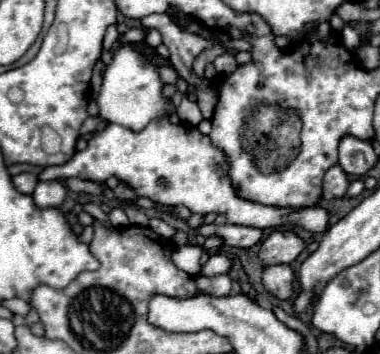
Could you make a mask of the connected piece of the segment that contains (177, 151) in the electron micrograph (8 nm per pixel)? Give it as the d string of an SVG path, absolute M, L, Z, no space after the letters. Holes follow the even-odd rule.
M157 118L151 120L141 132L133 132L127 130L119 124L107 124L105 130L95 132L89 142L87 148L81 152L75 152L75 156L61 166L49 166L43 168L43 172L39 174L39 180L65 180L65 178L85 178L85 180L93 180L93 182L105 182L107 178L115 176L123 182L127 182L131 188L135 188L135 192L139 196L147 196L153 202L159 204L169 204L169 206L187 206L191 212L197 214L225 214L227 216L227 224L239 224L239 226L251 226L251 228L277 228L281 224L295 224L301 226L305 230L311 232L325 232L327 230L327 212L323 208L301 208L301 210L291 210L291 208L273 208L273 206L263 206L263 204L255 204L249 200L243 200L235 194L229 178L227 178L227 160L225 154L215 148L209 140L209 136L203 136L197 128L187 126L187 124L171 124L167 118ZM159 178L165 178L165 184L159 184Z

